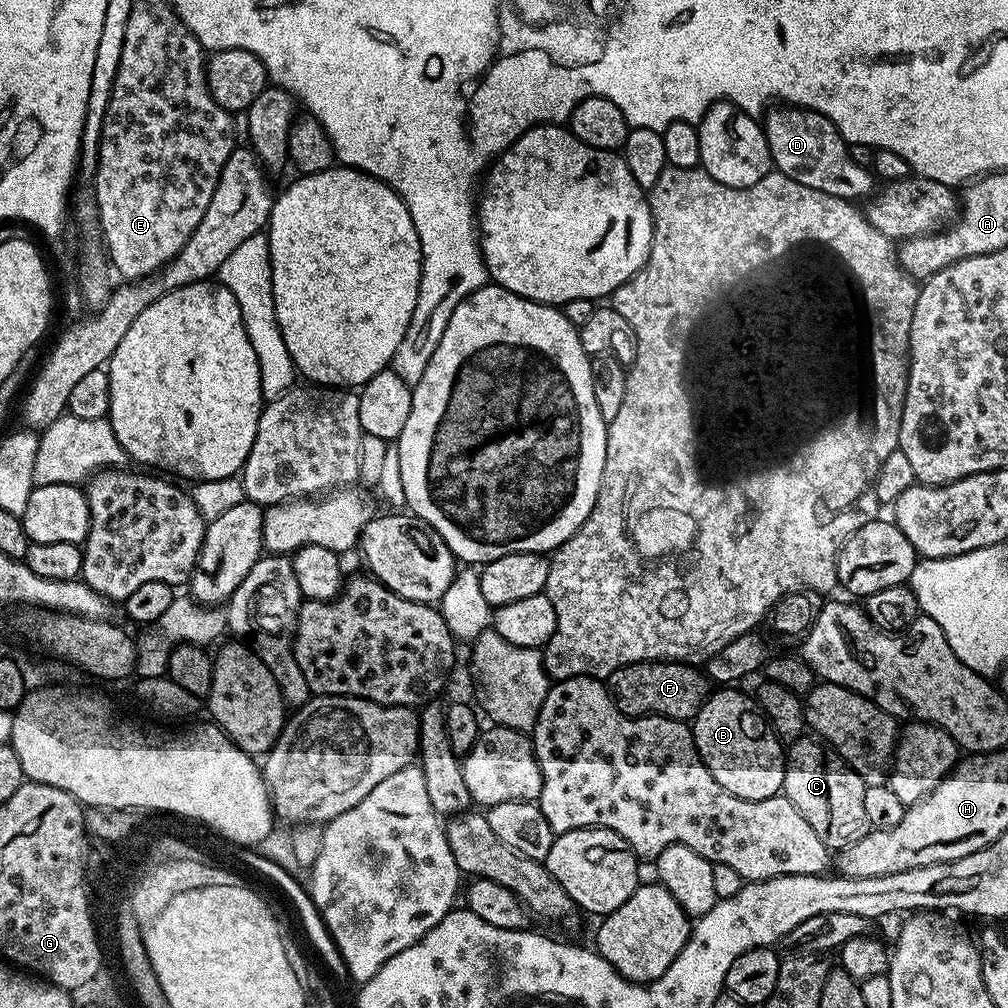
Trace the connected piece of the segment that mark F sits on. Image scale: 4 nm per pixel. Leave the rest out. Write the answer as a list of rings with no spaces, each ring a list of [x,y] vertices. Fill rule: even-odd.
[[[644,660],[640,664],[627,664],[625,668],[613,672],[610,691],[616,709],[627,716],[665,716],[668,720],[688,722],[703,706],[710,692],[710,684],[705,673],[691,663]]]

